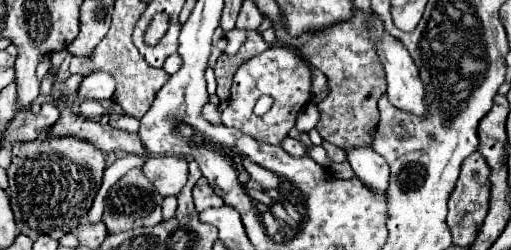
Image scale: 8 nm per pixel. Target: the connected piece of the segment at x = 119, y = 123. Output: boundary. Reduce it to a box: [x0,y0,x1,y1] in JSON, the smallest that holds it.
[109,114,139,132]

